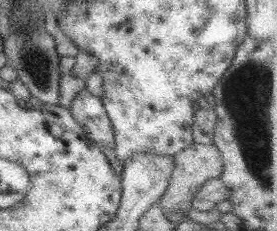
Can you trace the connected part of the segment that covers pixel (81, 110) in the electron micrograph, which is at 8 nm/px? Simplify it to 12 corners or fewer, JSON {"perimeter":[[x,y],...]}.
{"perimeter":[[85,87],[70,111],[101,150],[115,133],[101,98]]}

